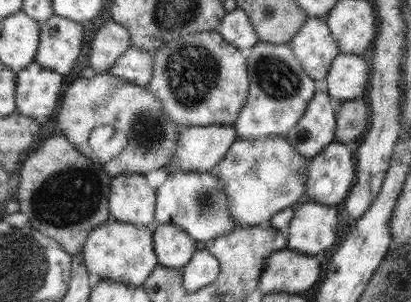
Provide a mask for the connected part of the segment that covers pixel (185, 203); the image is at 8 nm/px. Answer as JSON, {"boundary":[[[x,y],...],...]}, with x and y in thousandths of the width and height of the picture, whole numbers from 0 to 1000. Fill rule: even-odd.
{"boundary":[[[436,560],[409,573],[406,593],[380,626],[377,725],[387,742],[440,755],[474,801],[521,795],[577,752],[560,725],[552,652],[528,573],[450,573]]]}

